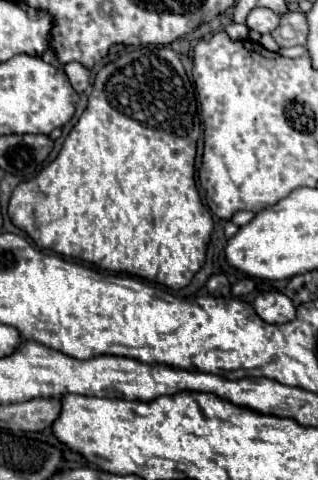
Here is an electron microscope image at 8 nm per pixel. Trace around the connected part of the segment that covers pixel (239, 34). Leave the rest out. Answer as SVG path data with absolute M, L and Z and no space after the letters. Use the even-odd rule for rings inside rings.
M229 24L229 26L225 26L225 32L231 36L231 40L245 40L247 38L245 24Z

